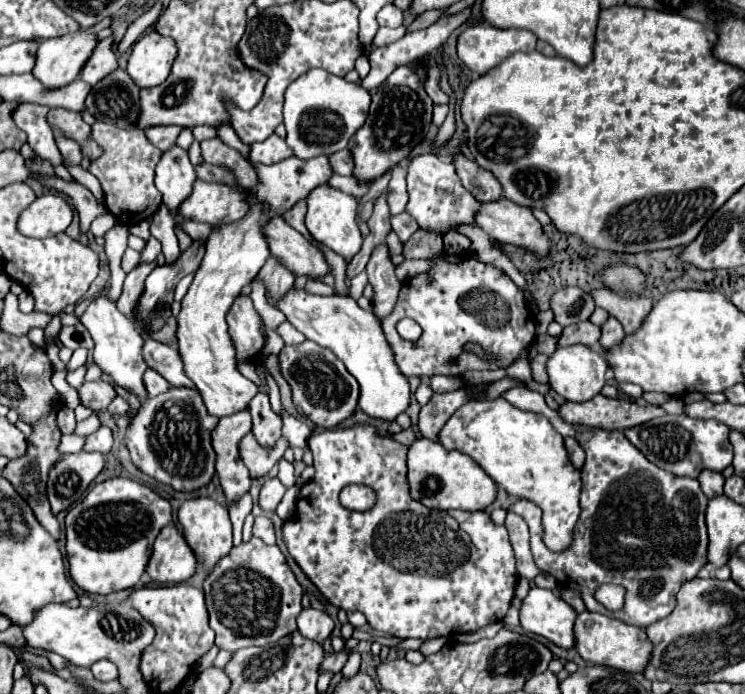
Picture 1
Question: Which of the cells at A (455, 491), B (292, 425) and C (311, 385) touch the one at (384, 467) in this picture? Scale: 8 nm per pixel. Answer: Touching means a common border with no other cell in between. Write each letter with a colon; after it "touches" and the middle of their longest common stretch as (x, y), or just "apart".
A: touches (425, 505)
B: touches (308, 438)
C: touches (326, 428)

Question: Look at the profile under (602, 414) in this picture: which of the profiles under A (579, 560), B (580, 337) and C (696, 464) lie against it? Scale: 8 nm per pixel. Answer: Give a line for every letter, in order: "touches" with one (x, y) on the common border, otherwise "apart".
A: touches (602, 429)
B: apart
C: touches (645, 421)

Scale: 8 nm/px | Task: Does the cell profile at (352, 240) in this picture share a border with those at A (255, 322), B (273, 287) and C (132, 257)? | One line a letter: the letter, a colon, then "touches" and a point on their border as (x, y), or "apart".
A: apart
B: apart
C: apart

